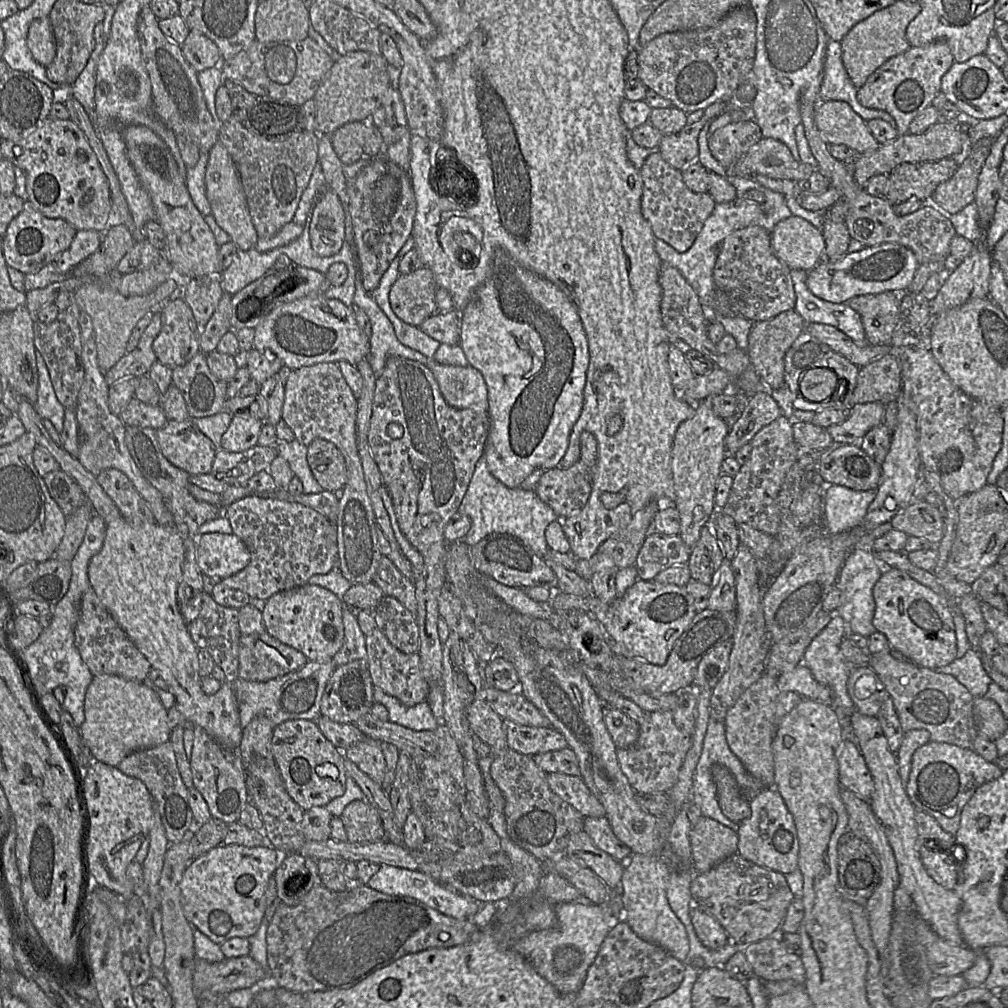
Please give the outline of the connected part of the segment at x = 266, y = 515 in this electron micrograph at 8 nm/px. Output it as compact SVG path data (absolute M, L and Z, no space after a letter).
M250 495L224 508L224 515L228 518L234 535L242 540L250 552L250 561L244 569L219 580L226 587L241 590L252 598L267 600L278 592L303 586L311 576L326 574L337 566L336 525L313 508L276 498Z

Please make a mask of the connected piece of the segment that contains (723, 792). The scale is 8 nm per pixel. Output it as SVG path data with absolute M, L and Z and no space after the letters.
M714 764L711 774L716 785L717 799L722 813L740 824L750 815L750 802L727 767Z

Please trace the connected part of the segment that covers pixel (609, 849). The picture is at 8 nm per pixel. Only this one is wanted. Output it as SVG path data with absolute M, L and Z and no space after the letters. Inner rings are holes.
M584 817L583 832L602 851L608 853L619 862L628 862L632 851L614 834L612 827L605 817Z

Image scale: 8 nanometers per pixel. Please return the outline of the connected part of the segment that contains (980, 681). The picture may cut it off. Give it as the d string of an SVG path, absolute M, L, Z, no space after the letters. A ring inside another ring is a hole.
M969 649L964 656L956 658L950 664L932 670L952 675L974 698L984 697L992 683L983 666L978 649Z

